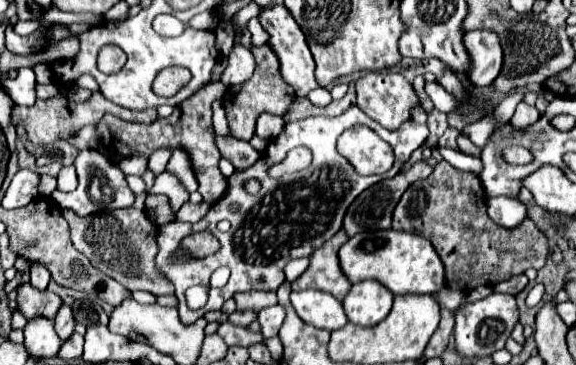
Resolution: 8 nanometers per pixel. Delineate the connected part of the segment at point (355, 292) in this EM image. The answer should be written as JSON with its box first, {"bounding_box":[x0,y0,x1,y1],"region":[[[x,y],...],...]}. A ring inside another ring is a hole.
{"bounding_box":[343,279,393,327],"region":[[[367,279],[351,287],[343,305],[351,323],[371,327],[381,323],[389,315],[391,303],[393,293],[379,281]]]}

